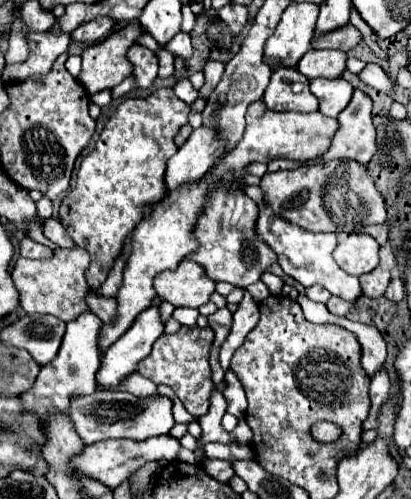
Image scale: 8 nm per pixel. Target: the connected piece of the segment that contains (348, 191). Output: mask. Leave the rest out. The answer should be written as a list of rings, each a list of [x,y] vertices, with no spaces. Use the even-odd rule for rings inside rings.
[[[333,159],[329,163],[267,173],[261,179],[261,191],[265,195],[265,203],[269,203],[277,215],[313,233],[351,233],[387,219],[385,199],[377,191],[373,177],[361,163],[353,159]]]

